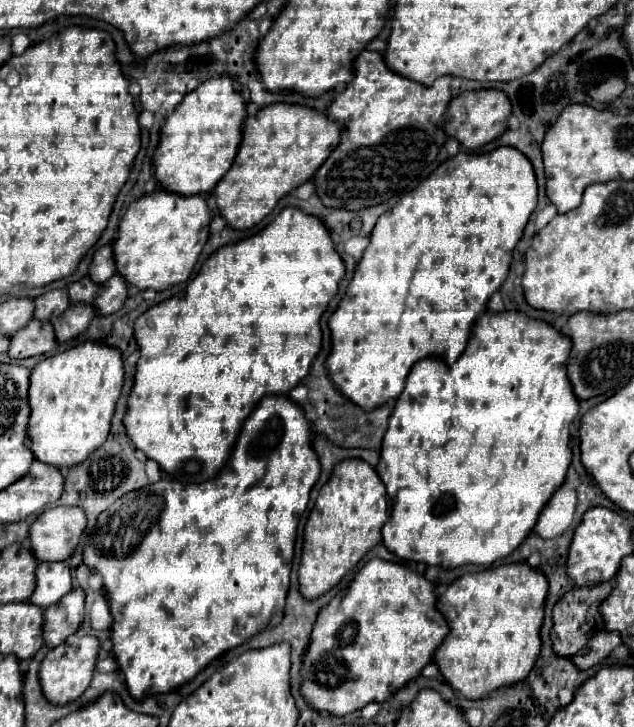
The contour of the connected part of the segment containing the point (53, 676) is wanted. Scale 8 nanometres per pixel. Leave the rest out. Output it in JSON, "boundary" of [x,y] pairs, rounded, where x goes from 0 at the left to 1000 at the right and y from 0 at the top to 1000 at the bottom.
{"boundary":[[[118,872],[109,880],[103,880],[96,889],[77,894],[77,900],[71,902],[62,919],[62,938],[71,960],[77,960],[80,968],[90,968],[90,971],[109,968],[137,949],[153,911],[153,894],[156,894],[156,880],[150,875],[125,878]]]}

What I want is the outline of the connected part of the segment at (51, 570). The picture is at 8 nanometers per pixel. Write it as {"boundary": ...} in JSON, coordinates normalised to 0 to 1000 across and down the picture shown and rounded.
{"boundary":[[[62,773],[55,784],[55,812],[46,828],[71,839],[90,831],[106,814],[112,814],[109,776],[106,773]]]}

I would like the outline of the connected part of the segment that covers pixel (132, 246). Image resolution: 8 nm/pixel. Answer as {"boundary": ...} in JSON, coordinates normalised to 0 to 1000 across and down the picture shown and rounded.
{"boundary":[[[244,261],[207,278],[178,330],[185,377],[219,399],[263,399],[292,388],[330,327],[330,286],[317,270],[282,270]]]}

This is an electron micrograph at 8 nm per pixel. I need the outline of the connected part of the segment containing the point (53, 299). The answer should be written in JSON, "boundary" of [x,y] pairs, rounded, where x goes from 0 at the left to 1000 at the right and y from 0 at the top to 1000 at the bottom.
{"boundary":[[[80,399],[71,402],[68,407],[55,410],[55,429],[52,437],[65,440],[65,443],[80,443],[84,437],[90,437],[90,432],[99,432],[106,426],[106,415],[103,415],[103,399]]]}

